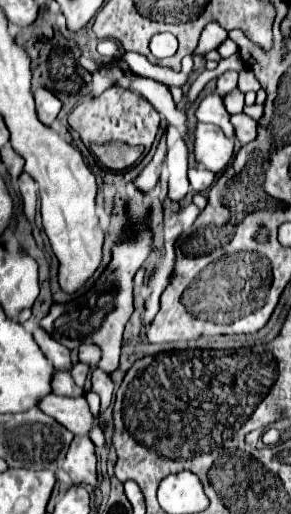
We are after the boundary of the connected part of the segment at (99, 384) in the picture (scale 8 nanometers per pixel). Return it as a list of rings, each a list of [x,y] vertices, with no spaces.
[[[95,369],[91,391],[95,391],[101,397],[101,411],[99,411],[99,415],[103,415],[107,411],[107,407],[111,405],[111,399],[113,399],[113,381],[109,379],[109,375],[105,371]]]

